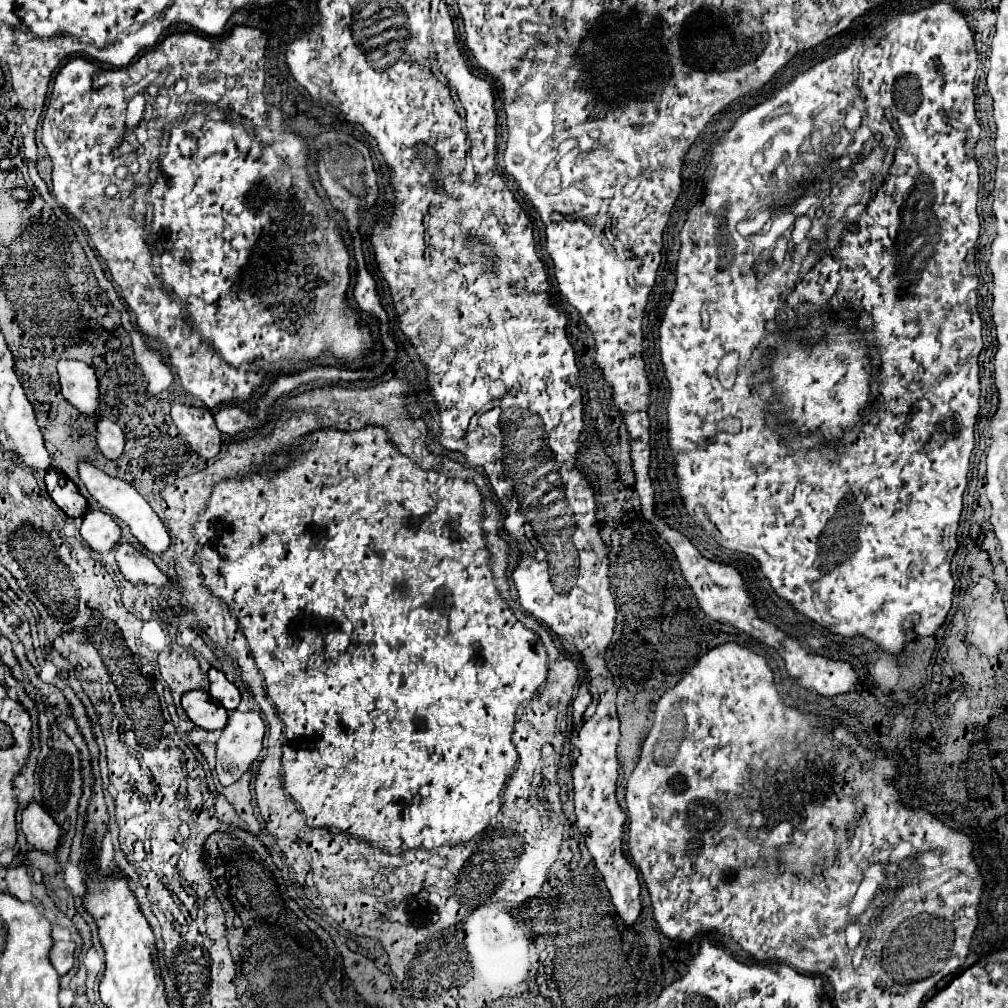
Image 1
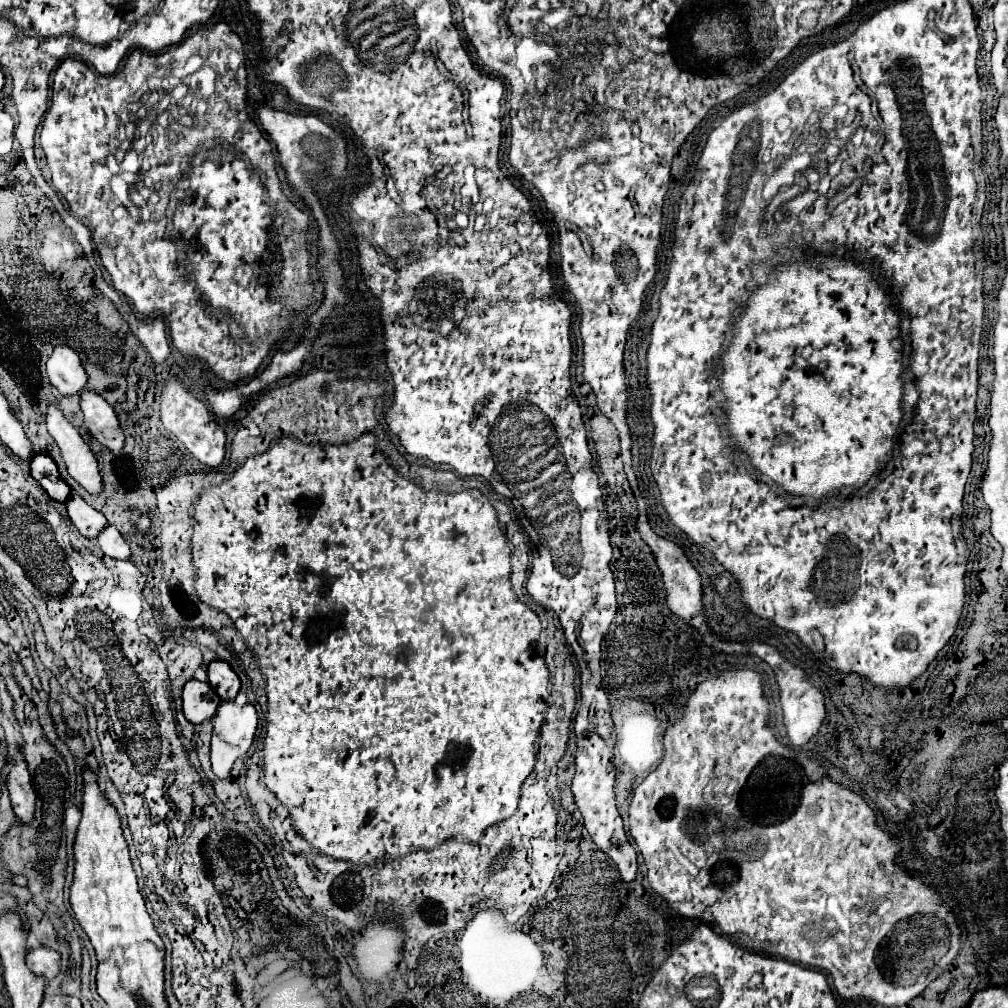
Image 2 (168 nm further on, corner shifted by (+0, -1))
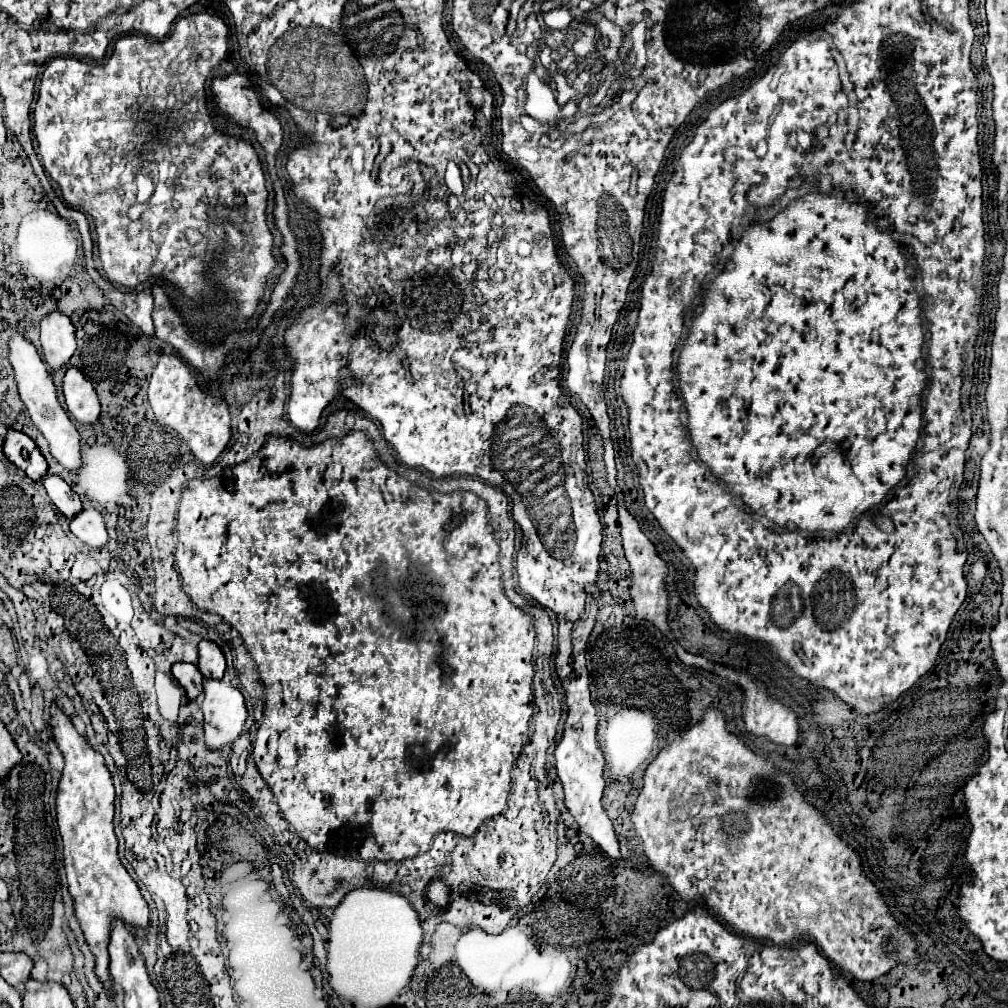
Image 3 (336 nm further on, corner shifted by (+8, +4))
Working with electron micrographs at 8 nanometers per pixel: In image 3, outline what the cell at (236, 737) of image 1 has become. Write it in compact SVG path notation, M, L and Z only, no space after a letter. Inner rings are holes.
M204 679L202 713L206 745L210 749L220 749L234 743L248 717L240 689L222 679Z

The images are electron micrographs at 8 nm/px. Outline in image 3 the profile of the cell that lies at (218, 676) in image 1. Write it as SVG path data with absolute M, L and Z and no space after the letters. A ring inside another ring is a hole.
M202 639L200 645L200 659L198 659L198 669L206 679L222 679L224 669L226 669L226 659L220 651L220 647L214 641Z

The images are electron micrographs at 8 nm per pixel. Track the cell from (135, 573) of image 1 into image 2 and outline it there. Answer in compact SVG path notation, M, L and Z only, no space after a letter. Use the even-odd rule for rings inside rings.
M106 526L104 532L96 538L102 546L102 552L114 560L130 560L130 544L124 540L124 536L116 530L116 526Z

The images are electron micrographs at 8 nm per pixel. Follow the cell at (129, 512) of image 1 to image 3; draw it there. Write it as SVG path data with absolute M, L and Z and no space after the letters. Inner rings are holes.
M14 333L8 339L8 349L10 349L8 359L10 359L10 365L14 369L14 379L18 385L20 399L26 403L26 409L28 409L34 425L40 429L40 433L50 443L50 451L52 451L54 459L58 463L62 463L68 471L76 471L82 463L80 461L80 435L56 399L56 387L52 381L50 367L44 363L44 359L38 355L36 347L32 345L32 341L26 339L24 333Z

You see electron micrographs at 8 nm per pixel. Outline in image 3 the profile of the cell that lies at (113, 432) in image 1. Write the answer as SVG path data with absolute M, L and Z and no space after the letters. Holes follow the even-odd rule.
M68 365L64 375L64 397L68 413L80 423L96 423L100 417L100 403L92 383L74 365Z

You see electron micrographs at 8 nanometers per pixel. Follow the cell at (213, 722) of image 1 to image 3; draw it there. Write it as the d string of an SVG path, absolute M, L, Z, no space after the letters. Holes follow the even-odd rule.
M186 661L174 663L172 665L172 675L184 687L188 699L196 699L200 695L202 675L200 675L200 671L198 671L198 667L194 663L186 663Z

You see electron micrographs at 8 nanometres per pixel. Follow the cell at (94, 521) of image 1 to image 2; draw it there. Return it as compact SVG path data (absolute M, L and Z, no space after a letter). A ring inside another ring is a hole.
M72 494L70 500L66 500L66 508L68 508L68 516L74 522L74 526L80 530L82 536L86 536L90 540L94 540L108 524L108 520L104 518L102 512L94 510L90 504L86 504L76 494Z

